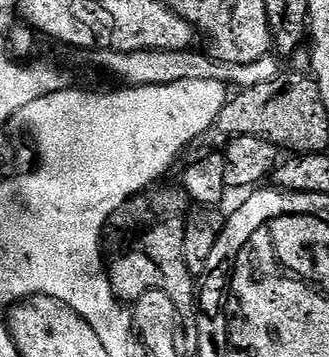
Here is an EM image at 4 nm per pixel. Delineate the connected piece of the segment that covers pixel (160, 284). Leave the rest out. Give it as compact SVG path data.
M182 187L159 189L132 197L107 221L105 264L116 297L133 303L145 291L167 289L174 277L184 276L183 248L189 198Z

